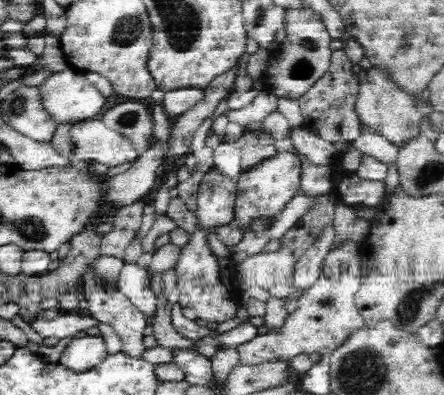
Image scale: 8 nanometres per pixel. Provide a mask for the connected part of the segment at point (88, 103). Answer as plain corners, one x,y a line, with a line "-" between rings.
74,67
52,73
39,89
44,108
58,124
92,119
102,113
106,103
100,91

